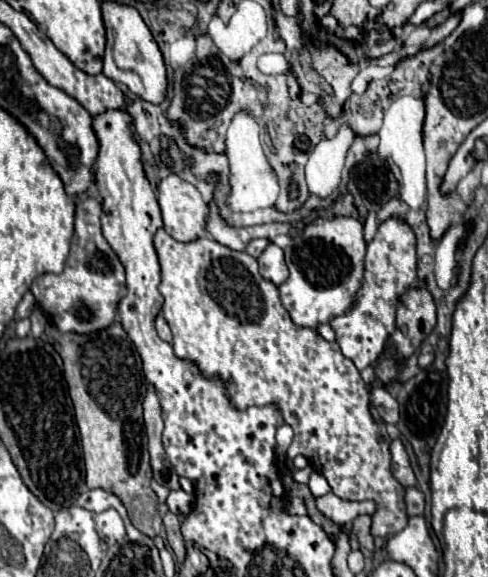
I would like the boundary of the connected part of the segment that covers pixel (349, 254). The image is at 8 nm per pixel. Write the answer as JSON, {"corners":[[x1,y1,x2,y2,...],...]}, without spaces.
{"corners":[[351,217,317,219,307,225,301,235,295,235,285,249,285,261,291,275,283,285,279,285,281,303,289,311,293,323,299,327,317,329,333,317,349,311,361,287,363,257,363,225]]}

